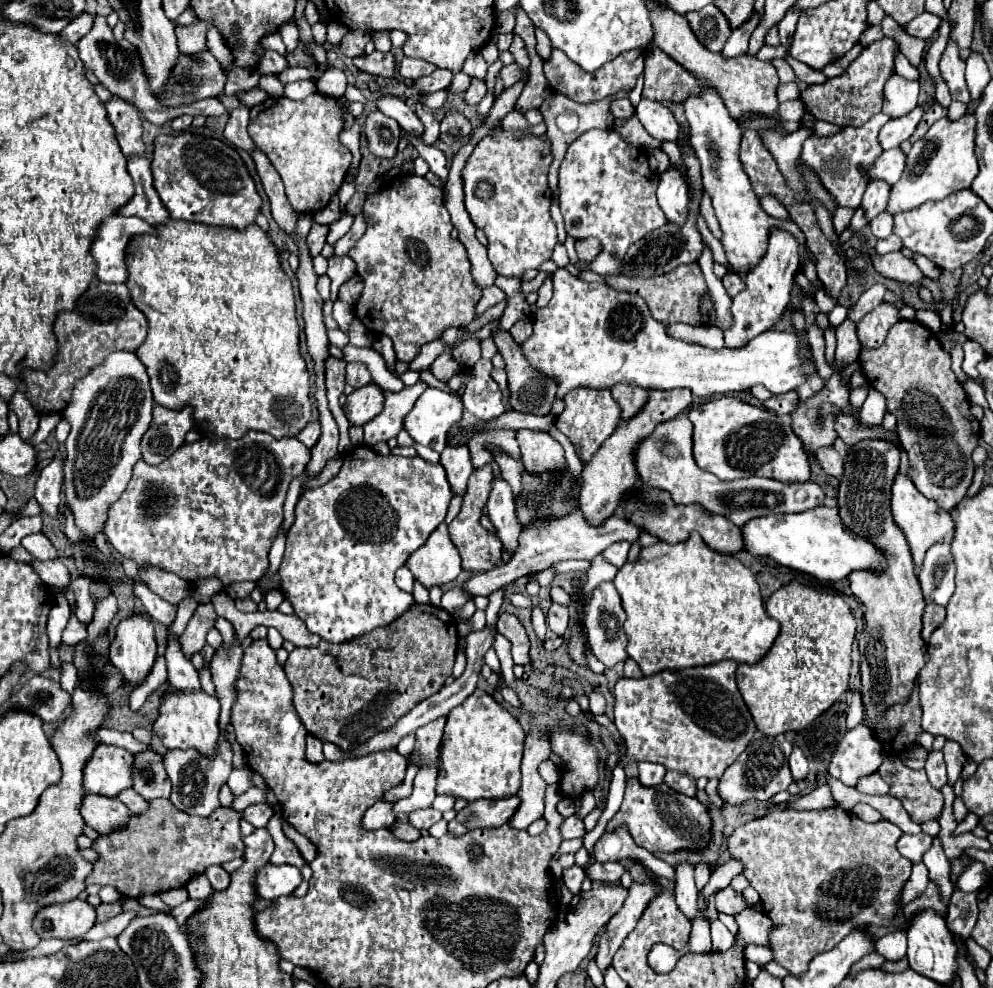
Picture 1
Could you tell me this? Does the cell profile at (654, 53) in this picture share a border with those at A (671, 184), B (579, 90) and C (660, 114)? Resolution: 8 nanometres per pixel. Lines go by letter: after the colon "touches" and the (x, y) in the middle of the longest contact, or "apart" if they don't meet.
A: apart
B: touches (644, 60)
C: touches (651, 99)

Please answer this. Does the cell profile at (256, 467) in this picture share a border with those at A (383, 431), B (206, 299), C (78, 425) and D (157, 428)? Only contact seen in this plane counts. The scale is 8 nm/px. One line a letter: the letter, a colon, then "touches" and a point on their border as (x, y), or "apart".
A: apart
B: touches (250, 430)
C: touches (121, 494)
D: touches (164, 460)

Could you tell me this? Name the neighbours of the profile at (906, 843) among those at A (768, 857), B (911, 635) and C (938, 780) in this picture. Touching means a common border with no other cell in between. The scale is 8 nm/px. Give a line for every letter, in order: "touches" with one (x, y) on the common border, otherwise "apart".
A: touches (900, 852)
B: apart
C: apart

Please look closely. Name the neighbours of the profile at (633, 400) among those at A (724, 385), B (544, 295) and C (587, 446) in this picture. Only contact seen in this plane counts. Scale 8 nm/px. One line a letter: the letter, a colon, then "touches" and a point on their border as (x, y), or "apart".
A: touches (630, 383)
B: apart
C: touches (617, 402)

